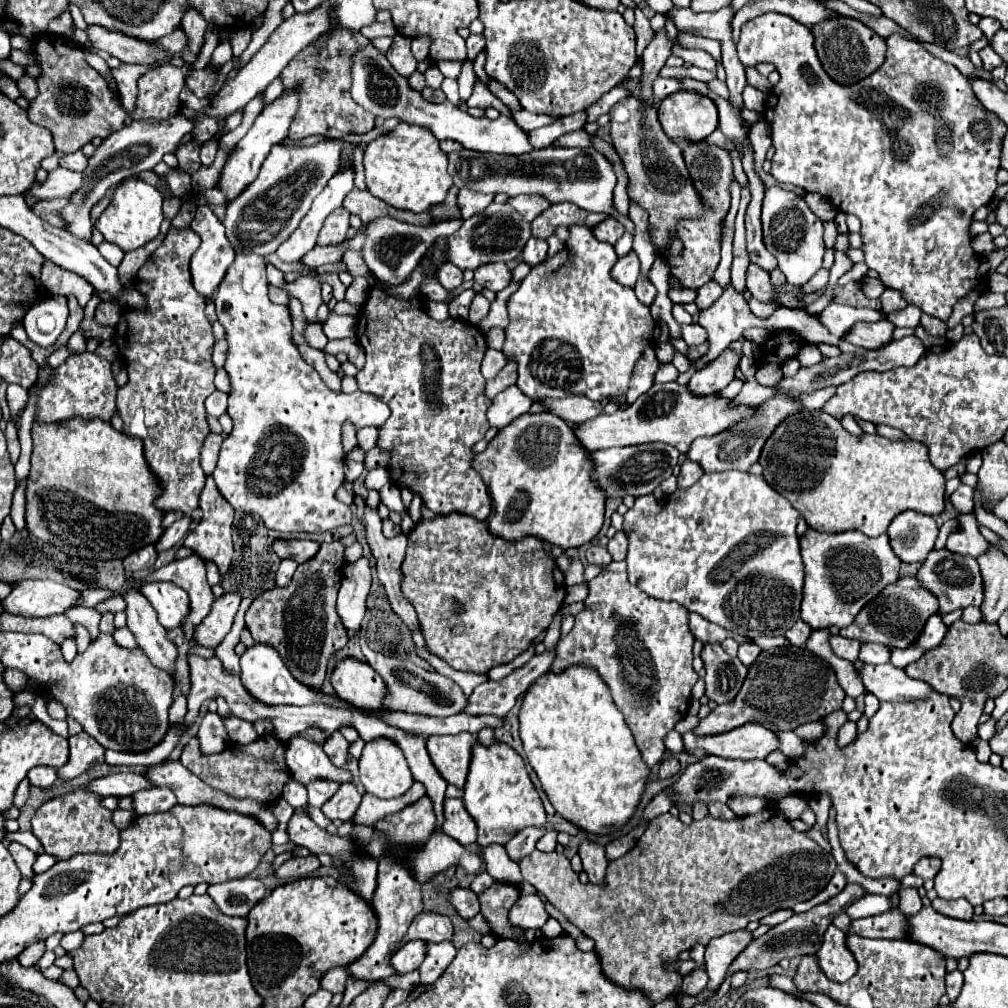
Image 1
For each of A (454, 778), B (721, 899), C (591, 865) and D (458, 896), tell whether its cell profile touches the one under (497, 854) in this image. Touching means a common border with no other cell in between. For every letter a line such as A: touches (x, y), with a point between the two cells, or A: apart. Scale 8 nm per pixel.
A: apart
B: touches (521, 873)
C: apart
D: apart

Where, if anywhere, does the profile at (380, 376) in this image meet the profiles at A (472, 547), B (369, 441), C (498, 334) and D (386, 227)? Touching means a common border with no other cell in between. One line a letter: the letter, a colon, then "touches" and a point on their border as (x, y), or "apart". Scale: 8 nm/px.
A: touches (464, 514)
B: touches (377, 436)
C: touches (486, 341)
D: touches (402, 281)

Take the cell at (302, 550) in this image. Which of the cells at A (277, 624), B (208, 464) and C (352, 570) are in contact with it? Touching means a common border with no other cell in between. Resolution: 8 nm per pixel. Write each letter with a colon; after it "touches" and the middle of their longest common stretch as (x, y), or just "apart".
A: touches (310, 558)
B: apart
C: apart

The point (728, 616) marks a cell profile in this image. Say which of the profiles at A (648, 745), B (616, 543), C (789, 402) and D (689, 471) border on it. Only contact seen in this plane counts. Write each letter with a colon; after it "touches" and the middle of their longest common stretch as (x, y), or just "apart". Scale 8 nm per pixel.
A: touches (653, 596)
B: touches (627, 543)
C: touches (726, 470)
D: touches (692, 485)

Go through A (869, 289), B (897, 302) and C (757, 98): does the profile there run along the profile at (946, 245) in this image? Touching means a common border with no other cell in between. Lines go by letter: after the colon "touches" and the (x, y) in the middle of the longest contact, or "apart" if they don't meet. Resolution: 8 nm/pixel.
A: touches (882, 282)
B: touches (900, 294)
C: touches (765, 103)

